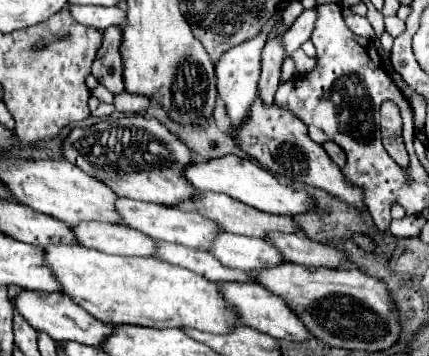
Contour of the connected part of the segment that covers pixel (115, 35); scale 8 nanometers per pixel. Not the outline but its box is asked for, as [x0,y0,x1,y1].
[91,28,125,94]

